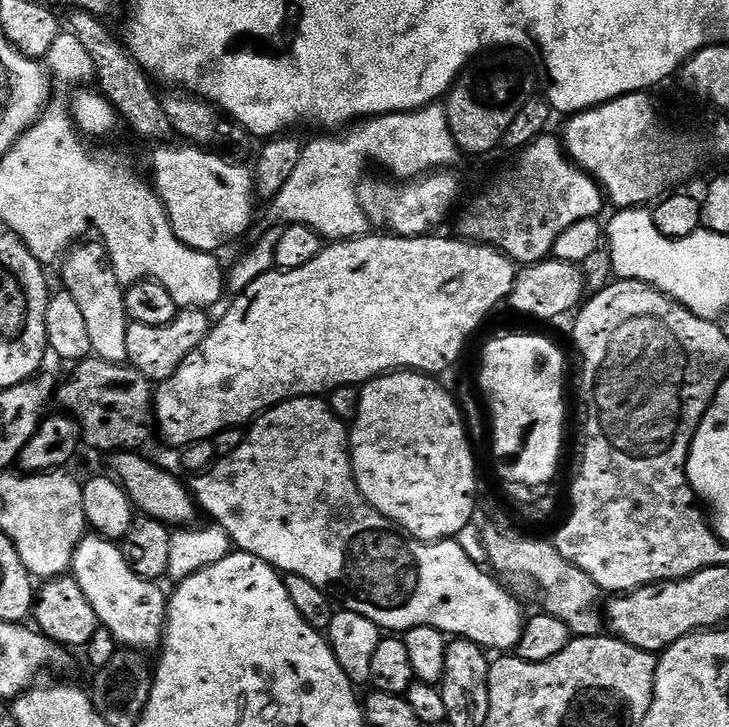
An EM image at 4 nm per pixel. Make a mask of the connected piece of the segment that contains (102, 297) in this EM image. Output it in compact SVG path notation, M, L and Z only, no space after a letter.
M88 242L77 243L63 257L64 269L60 272L64 279L63 291L68 292L70 298L74 298L74 303L82 313L90 338L92 356L111 364L127 365L126 330L130 321L124 305L124 288L108 262L108 251L104 249L104 245L99 242L84 243Z

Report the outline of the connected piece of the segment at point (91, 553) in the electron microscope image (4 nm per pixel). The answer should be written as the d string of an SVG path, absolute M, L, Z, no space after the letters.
M95 534L85 535L74 550L70 572L78 586L82 586L86 602L94 606L94 614L98 614L101 625L113 635L117 645L128 650L155 649L163 641L168 596L157 581L138 578L138 574L130 570L119 543Z

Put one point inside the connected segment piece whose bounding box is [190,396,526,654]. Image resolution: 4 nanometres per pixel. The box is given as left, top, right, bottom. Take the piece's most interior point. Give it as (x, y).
(288, 495)

